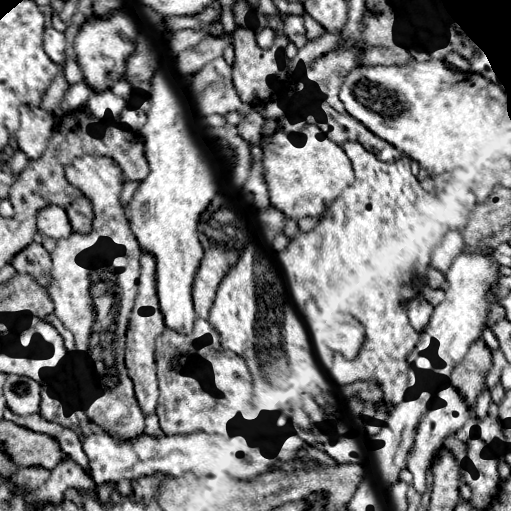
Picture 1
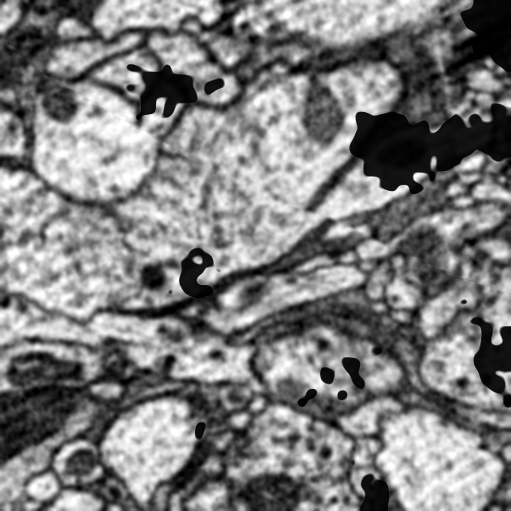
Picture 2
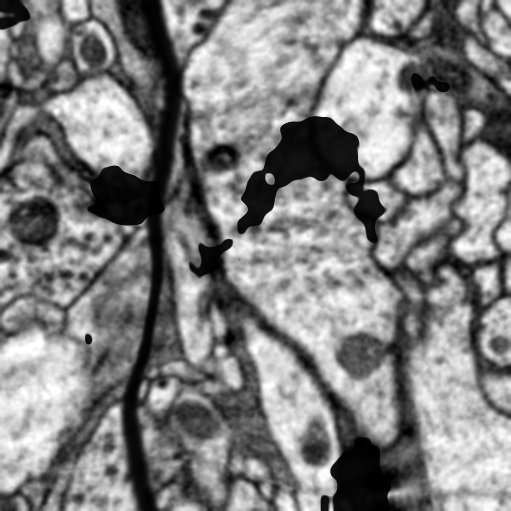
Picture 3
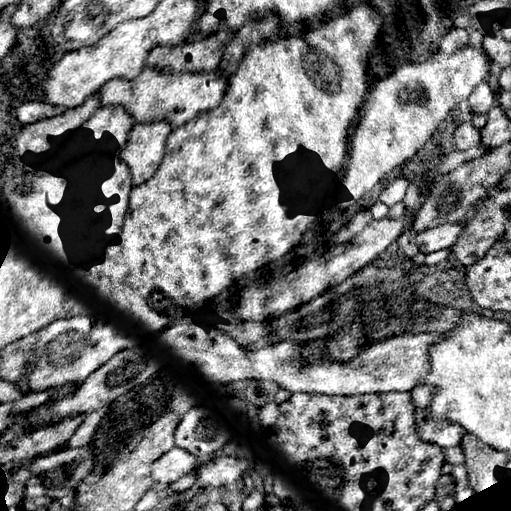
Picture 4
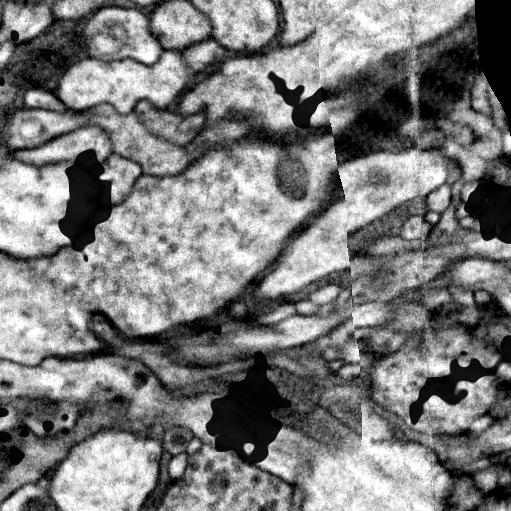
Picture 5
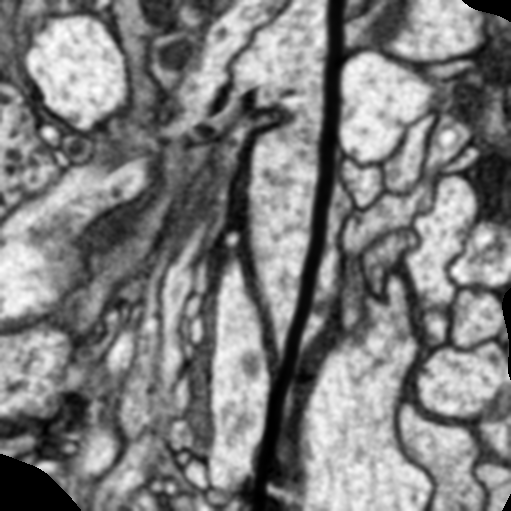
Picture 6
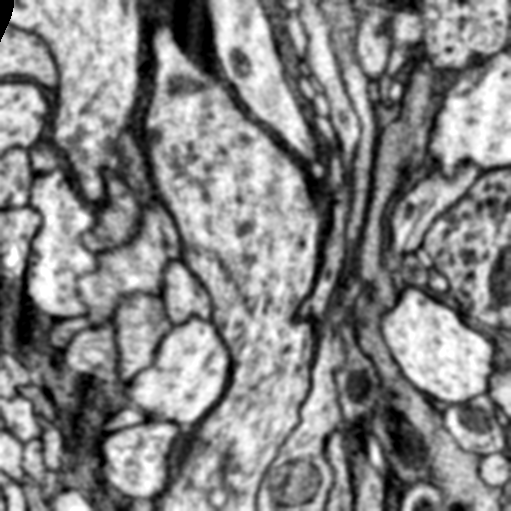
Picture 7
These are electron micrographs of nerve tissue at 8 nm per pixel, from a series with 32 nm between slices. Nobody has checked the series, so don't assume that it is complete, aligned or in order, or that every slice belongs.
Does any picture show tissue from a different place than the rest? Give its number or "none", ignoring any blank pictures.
1

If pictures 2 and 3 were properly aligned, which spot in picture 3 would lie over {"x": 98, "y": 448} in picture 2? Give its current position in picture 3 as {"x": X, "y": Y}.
{"x": 103, "y": 70}

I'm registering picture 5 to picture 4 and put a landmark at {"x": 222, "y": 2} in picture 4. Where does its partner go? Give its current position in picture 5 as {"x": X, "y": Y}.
{"x": 210, "y": 86}

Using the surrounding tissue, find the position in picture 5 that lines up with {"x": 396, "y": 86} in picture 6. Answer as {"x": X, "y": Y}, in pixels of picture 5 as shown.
{"x": 3, "y": 201}

